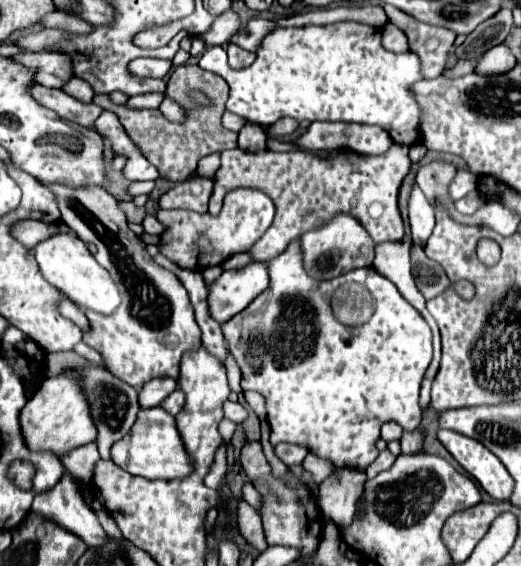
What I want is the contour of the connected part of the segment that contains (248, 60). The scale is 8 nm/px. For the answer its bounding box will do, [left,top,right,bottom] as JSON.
[227,44,255,70]

